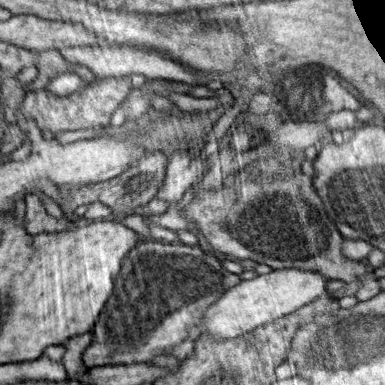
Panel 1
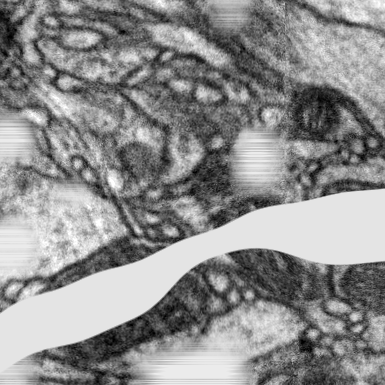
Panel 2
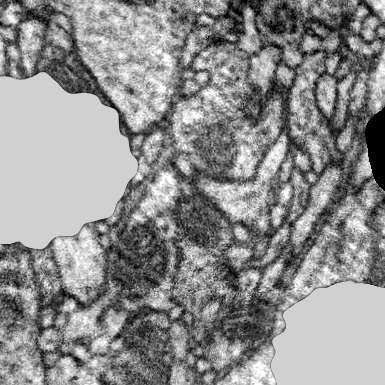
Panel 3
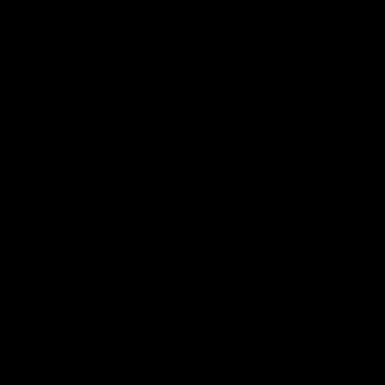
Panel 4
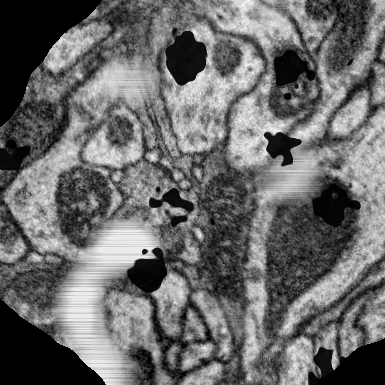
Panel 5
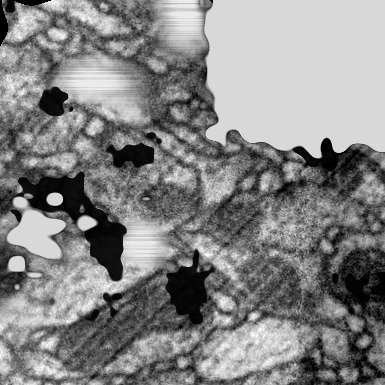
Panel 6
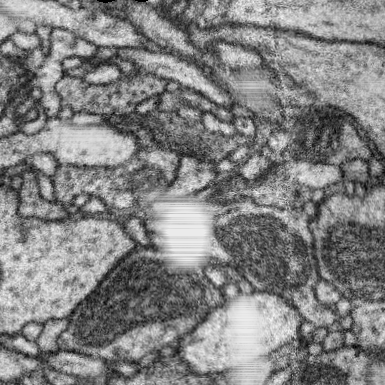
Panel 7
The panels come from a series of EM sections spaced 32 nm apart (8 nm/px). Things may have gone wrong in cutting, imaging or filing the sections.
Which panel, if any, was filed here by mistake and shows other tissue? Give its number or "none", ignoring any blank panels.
5

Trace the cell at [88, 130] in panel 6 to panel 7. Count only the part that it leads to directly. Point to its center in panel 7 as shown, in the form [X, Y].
[79, 120]

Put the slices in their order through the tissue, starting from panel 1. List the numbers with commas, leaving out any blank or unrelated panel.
1, 7, 2, 3, 6

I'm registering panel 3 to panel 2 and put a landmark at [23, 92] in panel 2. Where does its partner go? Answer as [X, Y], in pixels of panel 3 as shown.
[272, 29]

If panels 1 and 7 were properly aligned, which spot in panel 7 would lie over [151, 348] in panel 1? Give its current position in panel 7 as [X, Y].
[114, 348]

